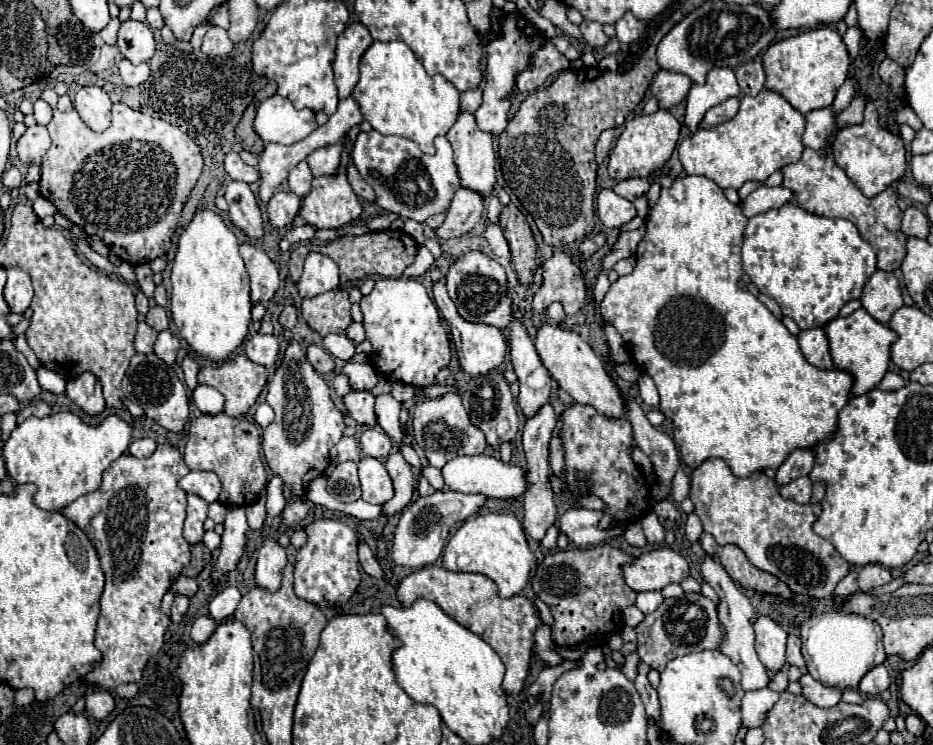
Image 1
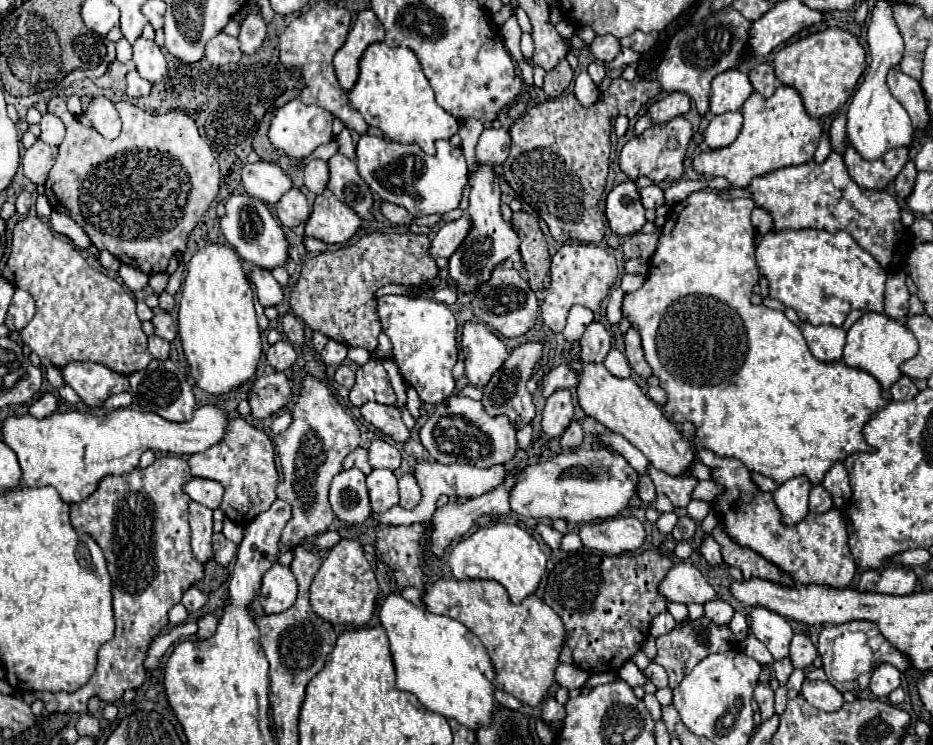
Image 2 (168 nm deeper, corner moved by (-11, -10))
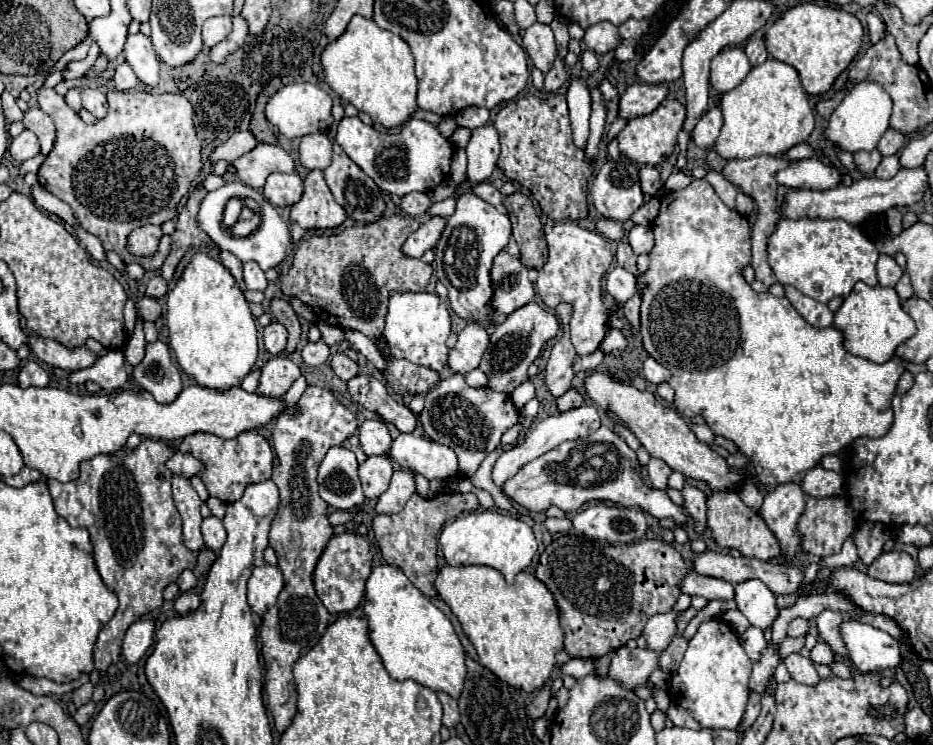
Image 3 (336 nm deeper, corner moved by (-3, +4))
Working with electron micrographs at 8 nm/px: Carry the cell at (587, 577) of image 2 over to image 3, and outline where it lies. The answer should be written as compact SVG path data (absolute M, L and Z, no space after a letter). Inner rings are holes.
M566 534L556 538L542 552L536 568L536 578L546 584L556 600L560 612L560 626L564 632L564 650L572 658L596 660L618 650L630 638L638 638L650 616L670 612L680 596L680 580L684 572L686 562L680 552L672 544L666 544L662 540L640 540L624 546L614 546L602 540Z

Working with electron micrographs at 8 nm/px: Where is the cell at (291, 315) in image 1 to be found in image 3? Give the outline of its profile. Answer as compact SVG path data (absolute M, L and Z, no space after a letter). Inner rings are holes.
M274 298L272 304L270 304L270 310L272 310L272 316L276 322L284 324L286 330L288 330L288 346L286 350L292 352L300 340L300 322L298 322L298 314L294 312L294 308L290 306L288 300L284 298Z

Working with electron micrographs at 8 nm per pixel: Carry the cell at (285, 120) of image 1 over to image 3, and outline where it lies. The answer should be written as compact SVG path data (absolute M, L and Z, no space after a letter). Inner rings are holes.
M308 82L288 84L268 100L266 118L282 136L292 140L292 138L302 138L316 132L326 132L330 124L334 122L330 108L332 108L332 98L328 96L328 92L324 92L316 84L308 84Z

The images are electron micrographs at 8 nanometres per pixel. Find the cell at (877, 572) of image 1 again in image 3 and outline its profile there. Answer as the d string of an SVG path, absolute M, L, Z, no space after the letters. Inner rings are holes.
M882 552L874 564L870 564L868 574L872 578L878 578L882 582L892 582L892 584L904 584L910 582L916 574L916 562L908 552Z

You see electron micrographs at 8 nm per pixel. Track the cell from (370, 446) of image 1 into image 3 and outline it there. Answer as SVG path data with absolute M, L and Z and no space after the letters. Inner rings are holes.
M366 420L358 428L358 438L360 446L366 456L376 456L376 454L388 454L392 438L382 420Z

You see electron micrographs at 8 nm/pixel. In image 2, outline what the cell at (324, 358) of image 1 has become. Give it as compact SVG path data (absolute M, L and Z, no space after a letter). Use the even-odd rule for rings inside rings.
M338 366L338 370L336 370L336 376L334 376L334 380L340 384L340 386L344 386L344 388L352 388L354 386L354 372L348 368L348 366Z

